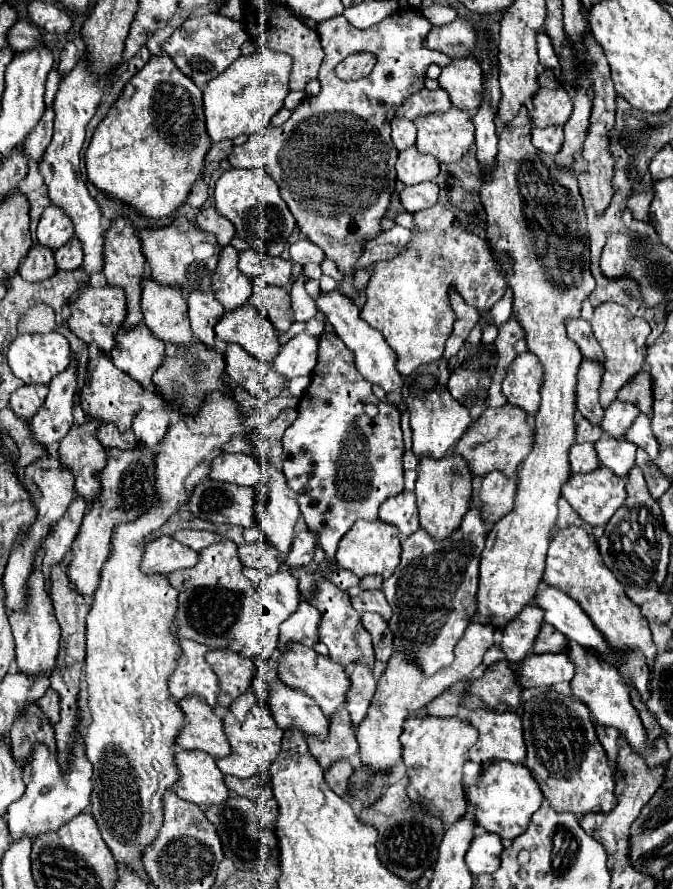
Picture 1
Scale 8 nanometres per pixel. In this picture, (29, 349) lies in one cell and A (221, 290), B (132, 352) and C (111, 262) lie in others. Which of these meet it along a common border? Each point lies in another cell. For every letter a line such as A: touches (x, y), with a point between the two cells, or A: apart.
A: apart
B: apart
C: apart

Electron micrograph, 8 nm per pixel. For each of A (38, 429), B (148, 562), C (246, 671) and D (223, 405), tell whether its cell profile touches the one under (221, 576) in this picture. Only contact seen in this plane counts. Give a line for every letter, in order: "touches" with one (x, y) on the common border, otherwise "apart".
A: apart
B: touches (186, 567)
C: touches (218, 647)
D: touches (176, 607)

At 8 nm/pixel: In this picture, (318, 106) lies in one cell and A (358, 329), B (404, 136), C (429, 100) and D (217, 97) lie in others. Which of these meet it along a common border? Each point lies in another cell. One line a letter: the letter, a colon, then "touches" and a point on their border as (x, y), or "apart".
A: touches (348, 297)
B: touches (390, 135)
C: touches (406, 99)
D: touches (259, 132)

